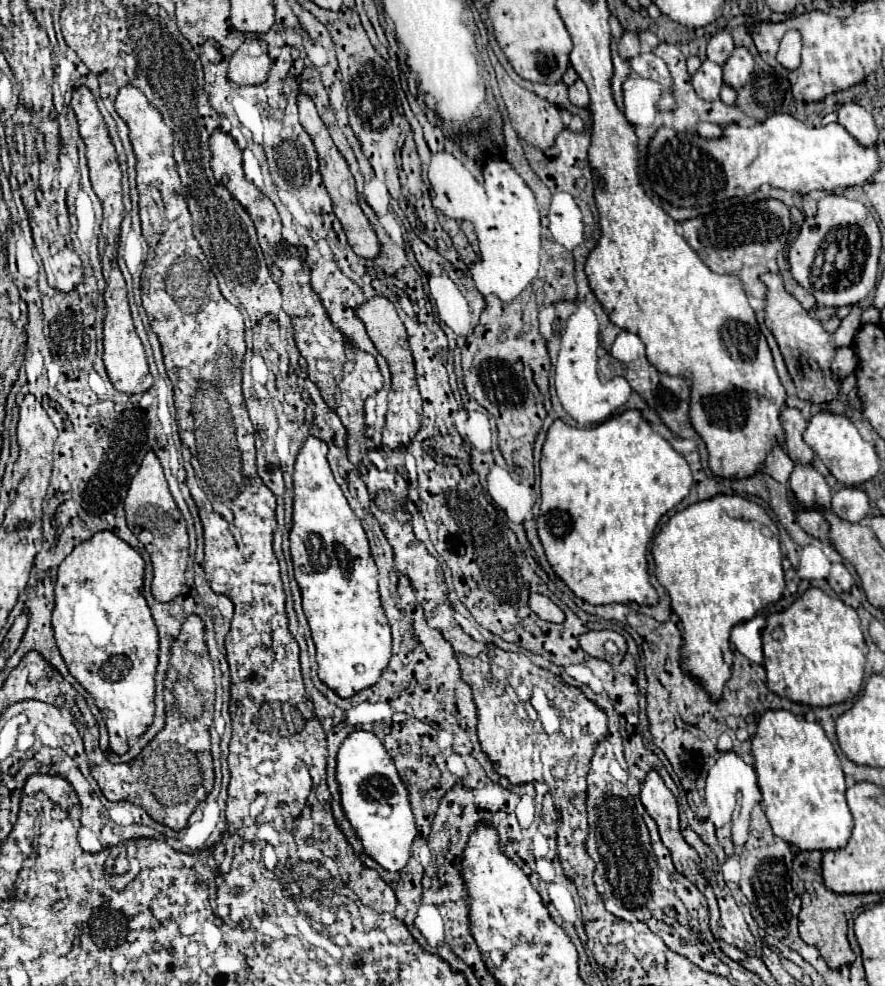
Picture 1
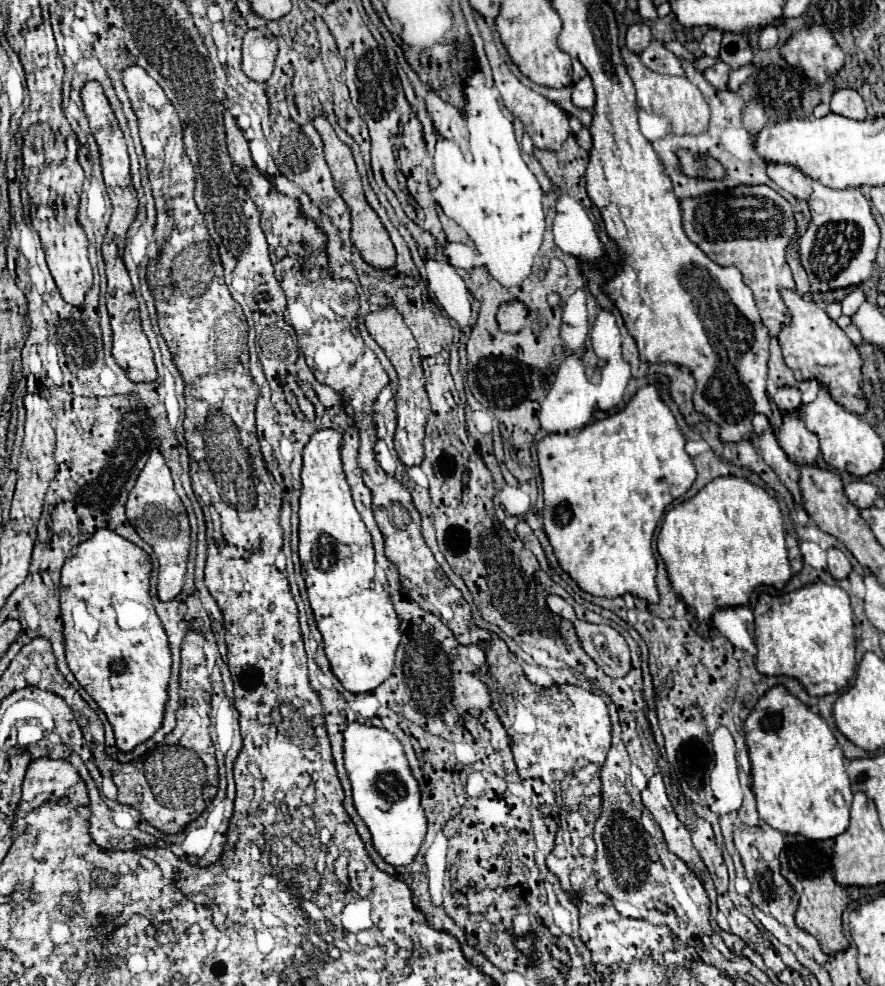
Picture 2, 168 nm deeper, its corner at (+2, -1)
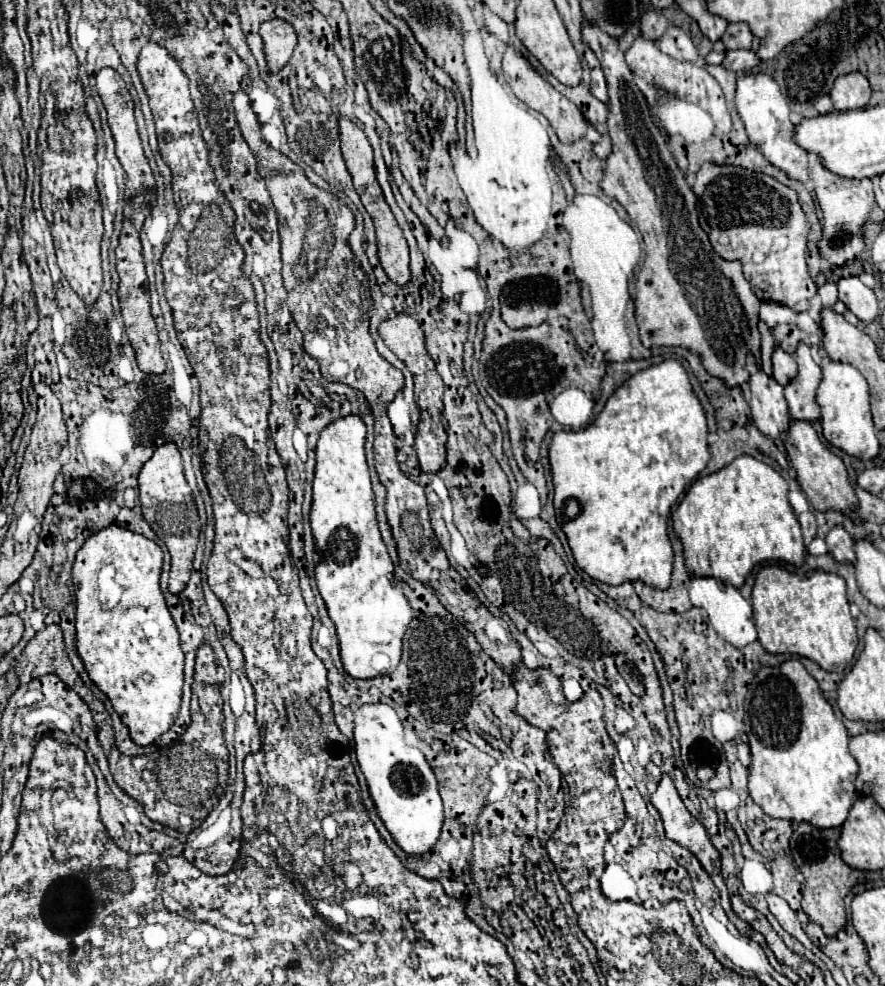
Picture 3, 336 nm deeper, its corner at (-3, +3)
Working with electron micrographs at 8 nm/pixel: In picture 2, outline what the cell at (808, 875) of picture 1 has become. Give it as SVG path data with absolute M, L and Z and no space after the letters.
M789 836L789 842L781 852L781 874L789 880L793 890L799 892L795 922L799 928L807 930L819 940L825 954L835 954L849 946L841 928L841 914L849 904L849 892L845 886L835 882L831 866L833 844L833 840L807 840L805 836Z

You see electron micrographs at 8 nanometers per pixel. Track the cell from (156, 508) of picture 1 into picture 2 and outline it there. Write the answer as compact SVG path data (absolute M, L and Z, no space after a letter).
M151 450L149 460L133 486L125 508L127 508L127 518L129 518L131 526L157 554L157 560L159 560L159 584L157 584L159 598L163 602L173 600L183 588L191 540L189 540L189 520L187 520L185 506L173 488L173 478L171 478L169 466L165 464L165 458L159 450Z

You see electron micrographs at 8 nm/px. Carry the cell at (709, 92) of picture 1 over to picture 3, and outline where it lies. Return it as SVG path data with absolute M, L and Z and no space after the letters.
M730 50L730 52L726 52L726 58L724 58L724 62L720 66L728 68L728 70L734 70L734 72L746 72L746 70L752 70L758 62L760 60L756 58L754 52Z

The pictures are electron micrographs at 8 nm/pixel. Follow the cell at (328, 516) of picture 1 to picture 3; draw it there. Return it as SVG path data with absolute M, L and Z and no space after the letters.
M358 416L338 418L336 422L328 424L322 430L316 444L316 470L312 482L314 496L310 510L314 544L322 556L322 562L314 570L318 592L322 594L330 620L336 626L344 670L356 680L370 680L376 676L392 674L396 670L402 654L402 636L410 620L414 618L414 612L394 578L394 564L380 538L380 530L374 514L374 494L372 494L368 466L364 458L364 438L366 438L366 426Z

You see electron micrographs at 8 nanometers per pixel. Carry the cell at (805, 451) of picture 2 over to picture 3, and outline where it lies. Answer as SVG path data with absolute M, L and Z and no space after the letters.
M806 344L798 346L796 364L798 364L798 376L784 388L788 412L790 412L792 420L802 420L802 422L814 424L820 420L820 408L818 408L814 396L816 396L816 388L822 380L822 370L812 360L810 348Z

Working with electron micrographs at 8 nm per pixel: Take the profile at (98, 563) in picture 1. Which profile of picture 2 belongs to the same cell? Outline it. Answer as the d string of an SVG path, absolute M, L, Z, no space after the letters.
M101 528L77 546L77 554L61 570L67 664L77 682L107 714L121 752L131 752L161 728L169 698L171 652L149 594L151 568L145 550Z

